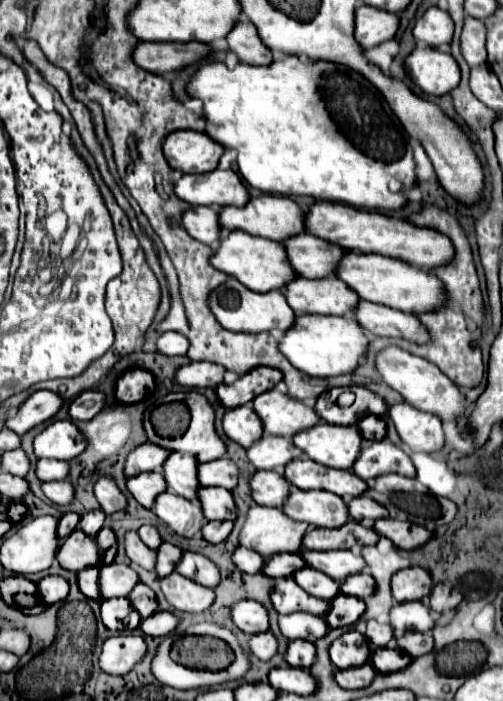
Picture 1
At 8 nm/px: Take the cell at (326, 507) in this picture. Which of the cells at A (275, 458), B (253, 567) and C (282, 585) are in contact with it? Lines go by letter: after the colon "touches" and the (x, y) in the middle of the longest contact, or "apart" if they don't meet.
A: apart
B: apart
C: apart

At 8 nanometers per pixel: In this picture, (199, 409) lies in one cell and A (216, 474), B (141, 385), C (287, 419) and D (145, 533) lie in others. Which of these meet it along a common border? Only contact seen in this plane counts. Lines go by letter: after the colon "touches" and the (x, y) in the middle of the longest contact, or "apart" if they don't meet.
A: touches (212, 460)
B: apart
C: apart
D: apart

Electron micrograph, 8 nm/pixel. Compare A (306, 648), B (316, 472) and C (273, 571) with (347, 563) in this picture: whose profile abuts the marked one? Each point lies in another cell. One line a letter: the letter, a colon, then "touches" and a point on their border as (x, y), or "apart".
A: apart
B: apart
C: touches (302, 557)

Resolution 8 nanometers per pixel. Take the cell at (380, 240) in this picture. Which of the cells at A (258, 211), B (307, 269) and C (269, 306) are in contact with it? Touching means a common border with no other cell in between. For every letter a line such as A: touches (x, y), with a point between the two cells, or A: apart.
A: touches (304, 221)
B: touches (328, 240)
C: apart

